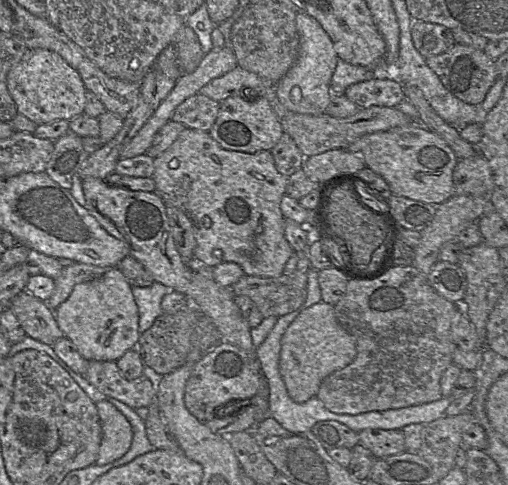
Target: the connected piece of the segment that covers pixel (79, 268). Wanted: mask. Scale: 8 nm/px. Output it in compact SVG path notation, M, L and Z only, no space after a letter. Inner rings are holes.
M72 263L63 267L55 280L55 289L50 298L45 301L52 310L55 310L71 294L76 284L87 282L101 277L110 268L84 263Z

